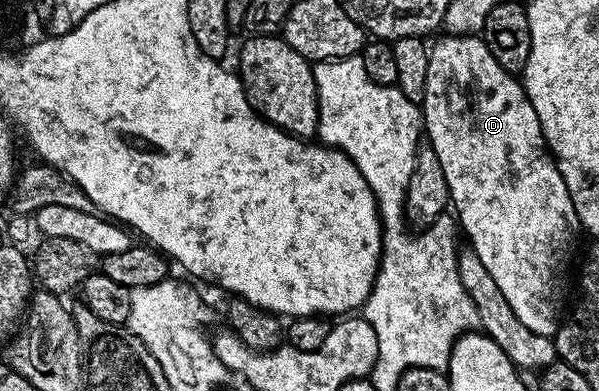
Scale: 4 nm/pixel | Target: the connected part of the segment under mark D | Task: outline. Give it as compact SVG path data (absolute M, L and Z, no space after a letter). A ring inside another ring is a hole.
M451 34L448 37L439 41L435 46L433 44L429 50L429 69L426 74L425 94L421 105L426 139L427 136L431 139L428 140L429 147L437 154L437 160L441 162L441 170L445 170L445 182L451 191L453 212L457 217L457 224L462 235L467 235L467 240L471 243L468 244L470 251L475 252L477 258L481 258L485 270L489 270L493 282L497 282L501 294L505 294L509 306L513 309L513 314L517 314L517 318L521 318L521 323L529 326L529 330L533 330L536 334L554 337L561 323L559 303L563 300L563 275L566 274L567 263L571 260L571 247L575 244L575 235L581 232L579 215L573 206L573 198L569 198L565 178L561 178L555 160L551 153L547 151L547 143L543 137L541 122L537 118L537 110L533 110L522 83L512 73L507 72L500 66L493 54L489 53L489 48L485 46L482 37L473 34Z

